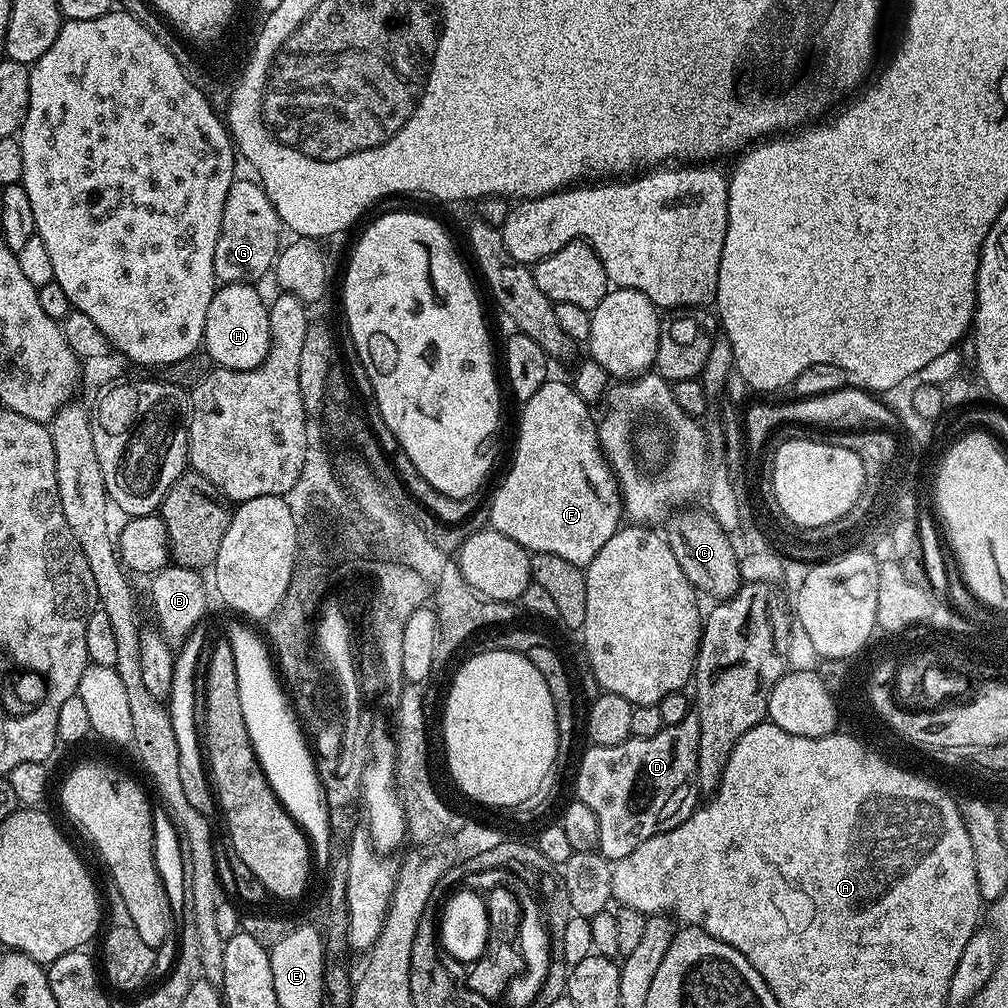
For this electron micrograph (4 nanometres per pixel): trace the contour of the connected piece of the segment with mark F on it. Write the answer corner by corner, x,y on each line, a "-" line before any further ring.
555,378
545,380
532,397
523,401
521,408
524,409
520,412
516,457
500,489
492,496
492,505
488,508
490,526
506,534
506,538
514,538
514,542
530,554
558,554
558,558
566,558
566,562
586,566
622,524
620,488
604,461
593,409
572,389
571,383
564,381
563,384

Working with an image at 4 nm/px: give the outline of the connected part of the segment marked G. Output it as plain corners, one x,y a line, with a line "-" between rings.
255,179
232,181
230,194
226,194
226,206
222,210
222,230
218,234
218,246
214,246
214,274
221,285
260,282
273,271
282,249
280,242
282,225
266,190

